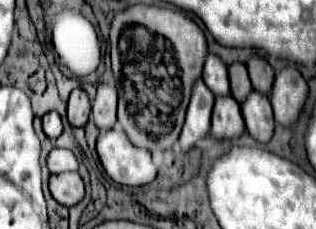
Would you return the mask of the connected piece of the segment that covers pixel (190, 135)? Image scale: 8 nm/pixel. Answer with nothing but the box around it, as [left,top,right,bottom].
[179,79,215,151]

